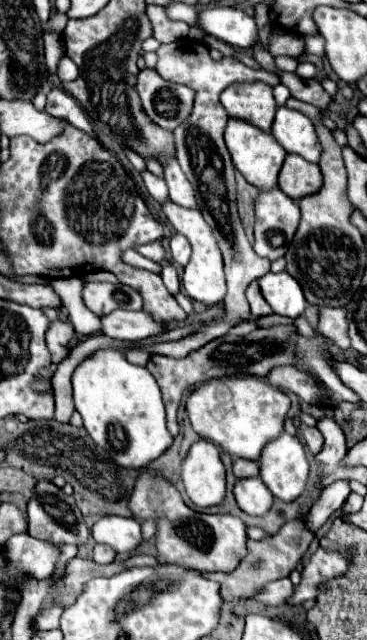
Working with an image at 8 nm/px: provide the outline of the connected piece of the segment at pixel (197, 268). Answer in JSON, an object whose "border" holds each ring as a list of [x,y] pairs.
{"border":[[[172,201],[168,205],[164,205],[164,213],[168,217],[168,221],[172,223],[172,227],[178,233],[184,233],[192,245],[192,255],[188,261],[188,267],[184,267],[184,277],[182,277],[182,285],[186,289],[186,293],[194,299],[200,301],[204,305],[218,305],[224,301],[226,295],[226,281],[224,281],[224,261],[222,261],[222,253],[220,247],[216,245],[216,237],[212,235],[212,227],[206,225],[202,213],[198,209],[184,209],[180,205],[174,205]]]}

